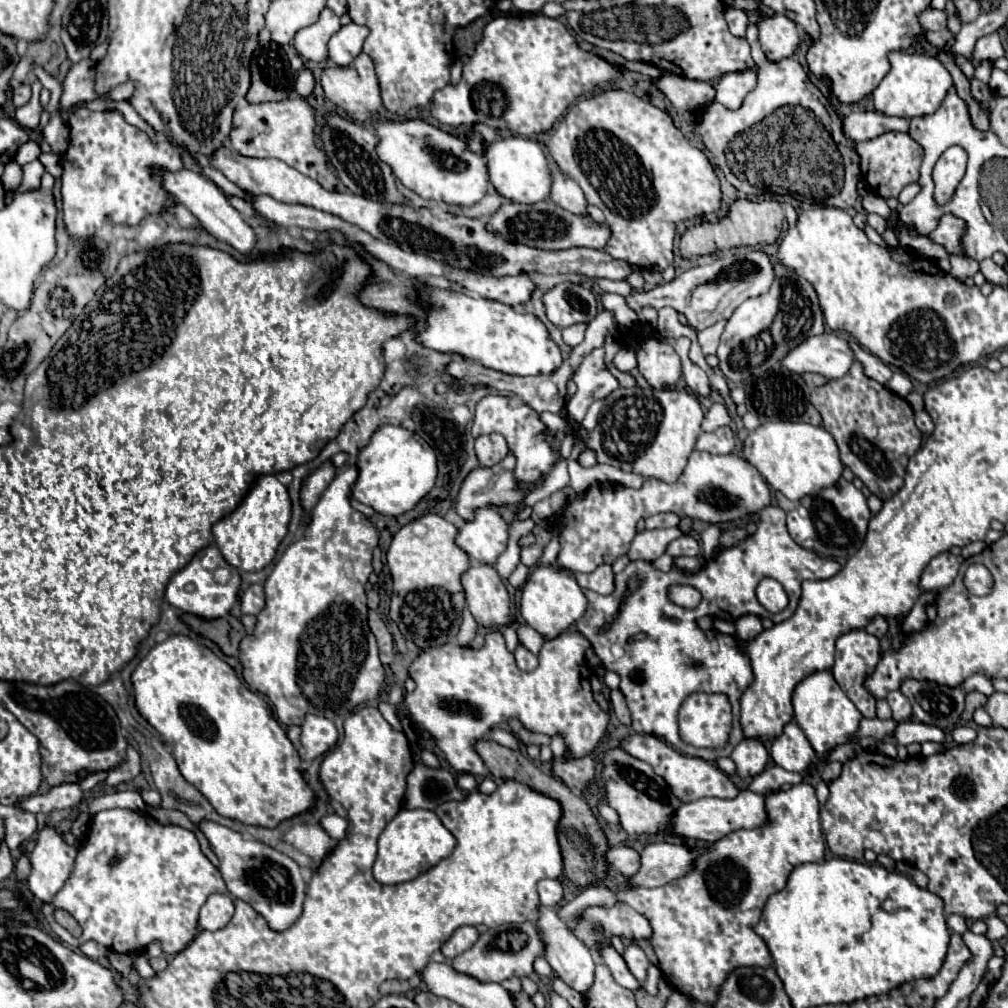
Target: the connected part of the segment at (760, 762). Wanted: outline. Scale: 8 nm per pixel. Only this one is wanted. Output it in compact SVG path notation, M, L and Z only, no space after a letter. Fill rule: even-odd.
M746 737L742 743L734 749L732 759L738 767L740 777L754 777L764 771L768 765L768 749L758 737Z

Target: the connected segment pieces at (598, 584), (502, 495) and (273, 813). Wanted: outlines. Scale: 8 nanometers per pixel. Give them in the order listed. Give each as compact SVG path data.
M600 565L592 573L576 573L574 577L582 589L590 589L600 595L610 595L614 591L614 573L610 565Z
M508 455L502 463L494 467L474 469L462 483L460 495L456 499L456 511L462 519L472 519L476 507L486 505L508 505L510 511L520 511L522 497L526 491L518 491L514 477L514 457Z
M172 635L168 637L164 643L158 643L150 649L150 653L140 661L140 665L134 669L132 673L132 685L134 685L134 695L136 695L136 709L140 711L140 715L164 737L166 743L172 745L172 755L178 763L178 769L182 771L184 779L190 779L190 783L194 783L194 787L198 787L198 791L202 791L202 795L206 795L206 799L210 799L212 807L222 815L222 817L230 817L230 819L236 819L244 825L258 825L258 827L266 827L266 829L274 829L278 827L282 821L286 819L292 819L296 815L304 815L304 813L310 813L316 805L316 793L314 789L308 785L308 781L304 779L302 771L300 771L300 757L298 757L298 751L294 749L292 741L288 739L286 731L282 729L282 725L272 717L272 709L266 701L266 697L250 691L250 687L246 683L242 683L234 669L224 663L220 657L216 657L208 647L196 643L194 639L190 637L184 637L184 635Z

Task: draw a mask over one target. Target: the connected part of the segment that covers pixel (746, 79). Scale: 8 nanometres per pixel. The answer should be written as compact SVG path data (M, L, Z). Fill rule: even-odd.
M754 69L726 73L714 85L716 101L728 109L738 109L742 105L742 99L746 97L746 93L750 93L754 89L754 83L756 83L756 71Z

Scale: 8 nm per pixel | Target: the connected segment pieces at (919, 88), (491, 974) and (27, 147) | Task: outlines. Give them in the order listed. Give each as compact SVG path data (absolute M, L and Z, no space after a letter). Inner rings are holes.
M892 51L888 53L888 61L892 65L890 73L872 93L876 111L904 119L934 113L940 107L942 99L946 97L946 91L952 87L952 77L946 71L946 67L936 57L910 51Z
M526 921L526 923L508 923L508 925L500 925L496 929L488 929L486 933L480 935L480 939L474 943L472 949L464 951L462 955L456 955L454 959L450 959L450 965L464 975L470 975L482 983L502 983L504 979L510 977L526 977L530 975L532 963L536 959L536 955L540 955L542 941L538 937L538 931L534 927L534 923Z
M34 141L24 143L24 145L18 149L16 163L18 163L18 165L26 165L26 163L30 163L30 161L38 159L38 157L40 157L40 153L42 153L42 149L40 149L40 145L38 145L38 143L34 143Z

